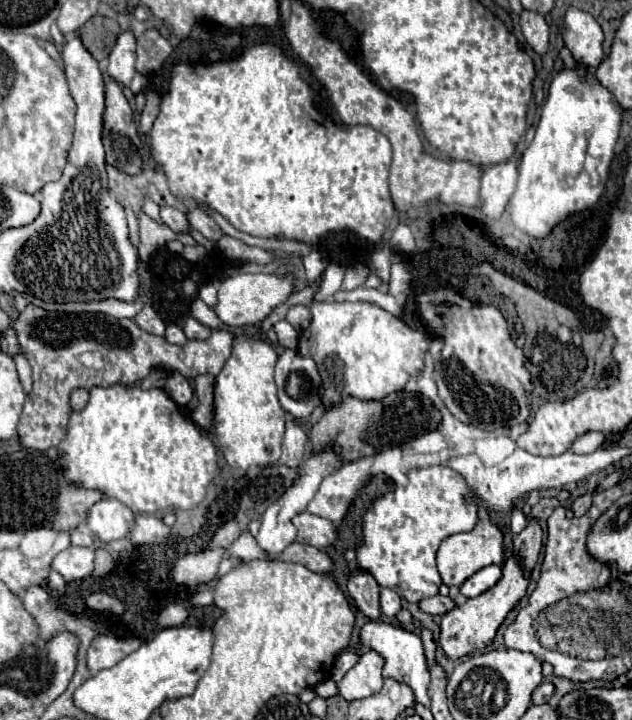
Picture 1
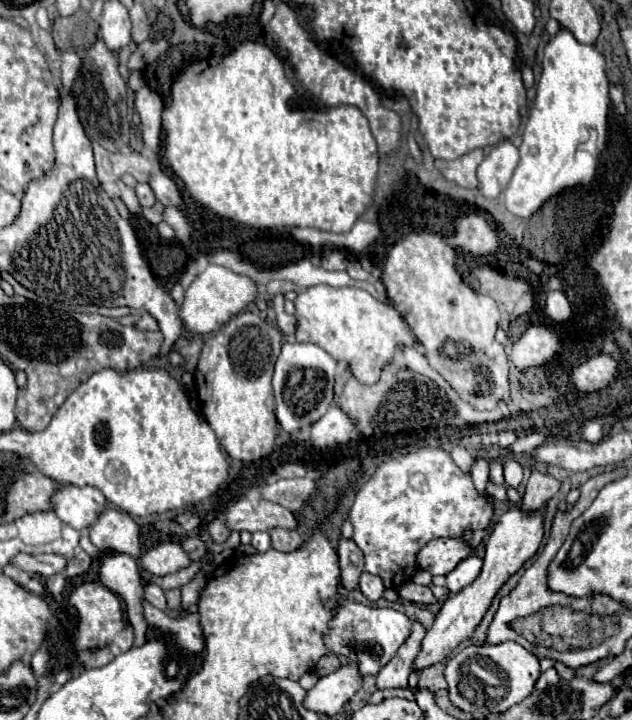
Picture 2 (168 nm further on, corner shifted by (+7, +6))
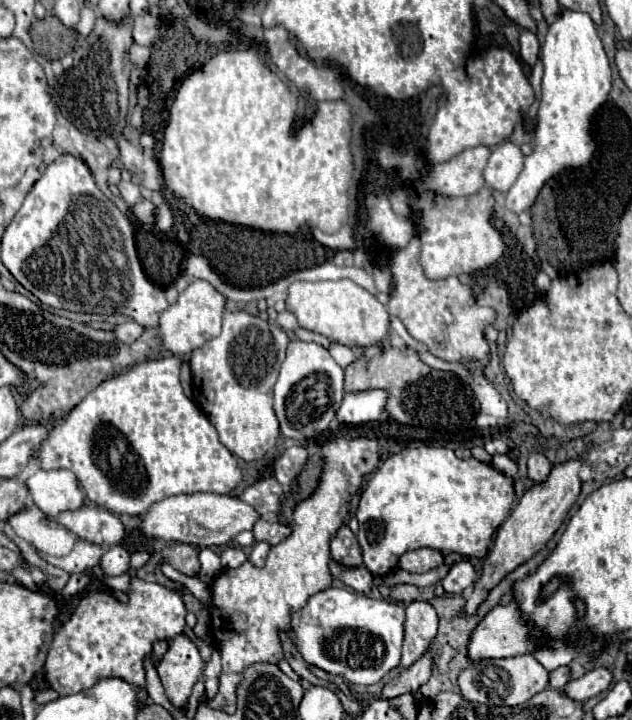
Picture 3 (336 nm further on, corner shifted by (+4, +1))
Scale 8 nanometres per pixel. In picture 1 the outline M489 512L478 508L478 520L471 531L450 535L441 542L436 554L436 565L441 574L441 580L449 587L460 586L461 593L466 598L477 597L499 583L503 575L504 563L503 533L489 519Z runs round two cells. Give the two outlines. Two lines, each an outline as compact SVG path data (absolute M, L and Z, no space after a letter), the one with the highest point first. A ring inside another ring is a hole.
M478 508L478 520L471 531L450 535L441 542L436 554L436 565L441 574L441 580L449 587L461 586L471 575L481 571L489 565L500 565L504 563L503 533L499 527L489 519L489 512L484 508Z
M489 565L483 567L481 571L477 571L475 575L471 575L463 585L460 586L461 593L466 598L477 597L481 593L491 589L494 585L499 583L503 575L502 566Z

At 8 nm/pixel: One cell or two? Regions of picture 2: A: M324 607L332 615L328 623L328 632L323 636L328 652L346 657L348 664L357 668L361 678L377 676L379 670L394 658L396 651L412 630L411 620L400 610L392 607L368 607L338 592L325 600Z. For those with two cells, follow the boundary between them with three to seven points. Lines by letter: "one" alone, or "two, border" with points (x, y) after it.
A: one

